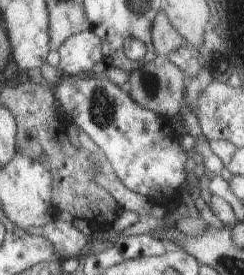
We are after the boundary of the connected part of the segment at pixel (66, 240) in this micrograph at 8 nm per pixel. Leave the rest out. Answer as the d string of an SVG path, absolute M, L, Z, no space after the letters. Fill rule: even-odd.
M59 219L51 222L48 226L35 227L28 231L33 235L49 236L58 247L59 254L62 254L64 257L74 255L80 257L80 254L91 243L90 236L84 234L82 230L78 230L73 223L64 222Z

